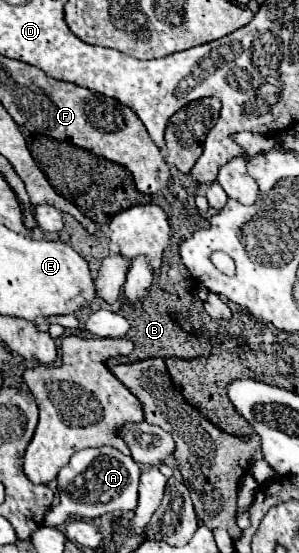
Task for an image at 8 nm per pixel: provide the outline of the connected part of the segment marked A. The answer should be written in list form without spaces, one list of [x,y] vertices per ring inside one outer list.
[[[97,446],[79,450],[79,454],[73,454],[69,464],[61,468],[57,476],[57,492],[59,492],[59,506],[51,508],[45,516],[45,526],[59,526],[69,516],[85,516],[85,518],[97,518],[101,514],[109,512],[131,512],[137,506],[139,500],[139,478],[141,468],[139,464],[123,454],[121,450],[115,450],[113,446]]]

